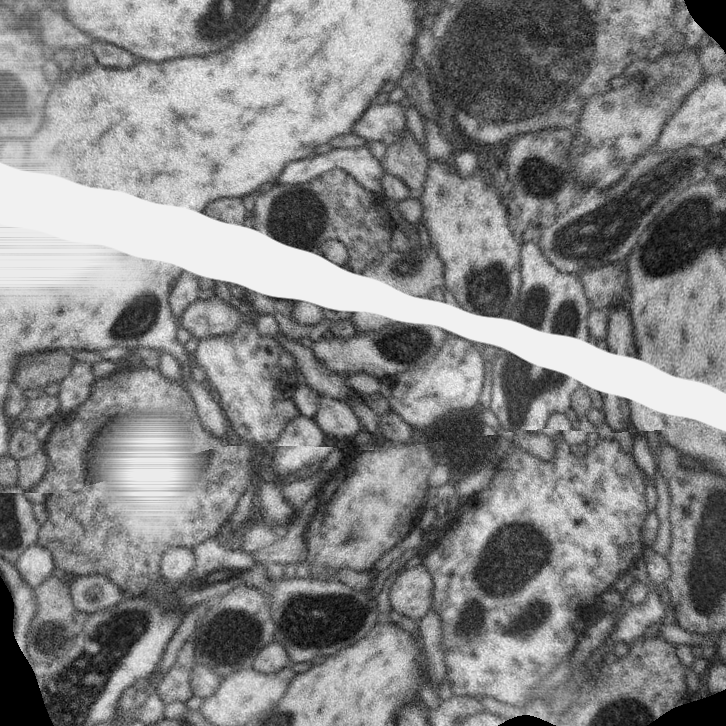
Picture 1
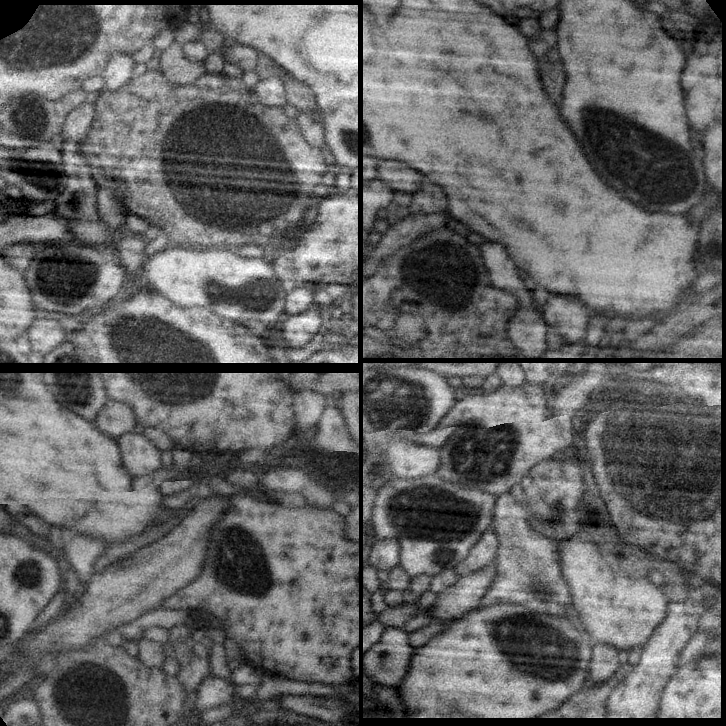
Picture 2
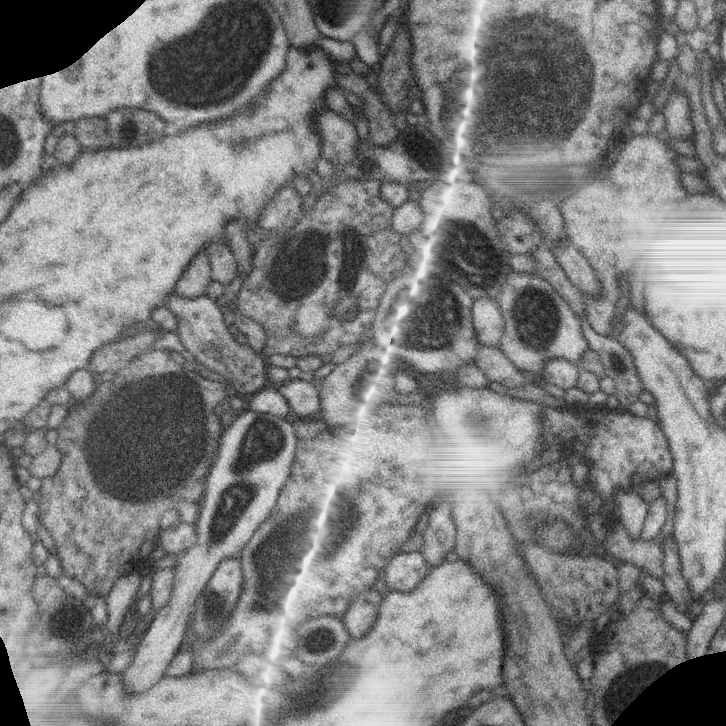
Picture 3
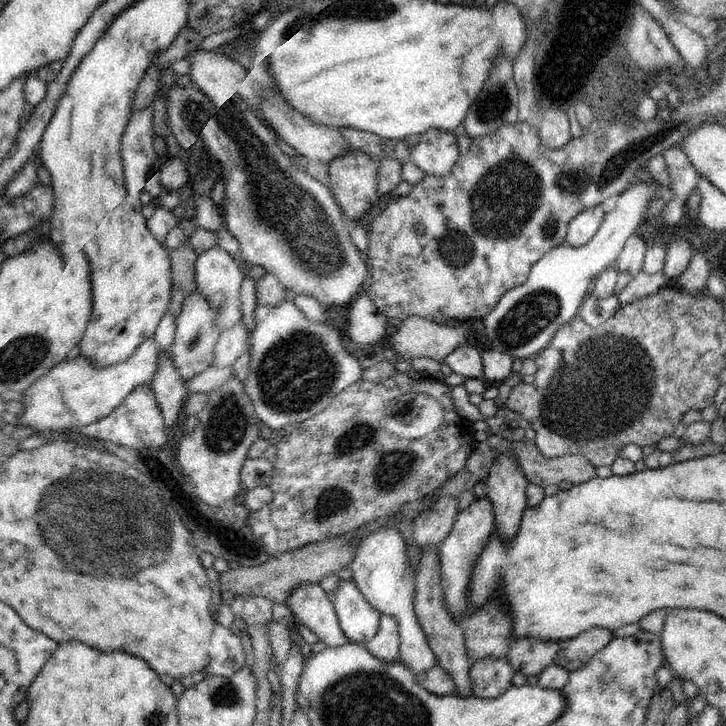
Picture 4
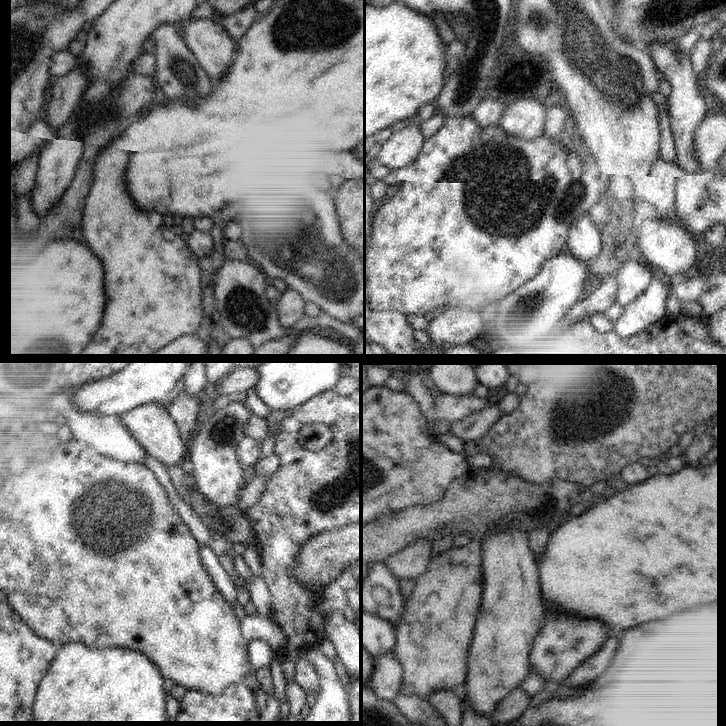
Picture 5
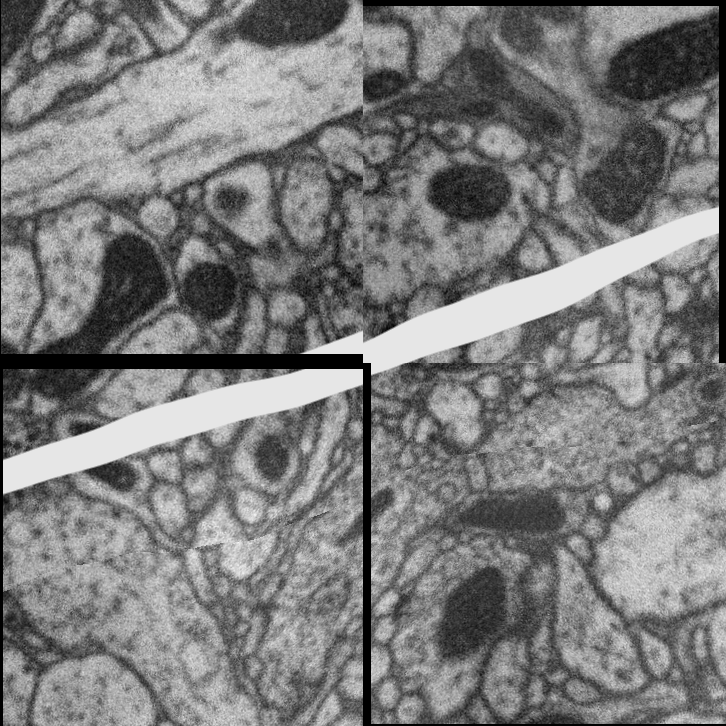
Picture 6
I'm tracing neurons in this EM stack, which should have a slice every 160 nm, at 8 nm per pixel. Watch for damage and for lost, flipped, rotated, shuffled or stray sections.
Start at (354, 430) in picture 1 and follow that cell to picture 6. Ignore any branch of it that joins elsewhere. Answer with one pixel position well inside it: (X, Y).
(461, 412)

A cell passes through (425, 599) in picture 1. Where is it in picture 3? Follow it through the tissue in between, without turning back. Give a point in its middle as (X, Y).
(403, 572)

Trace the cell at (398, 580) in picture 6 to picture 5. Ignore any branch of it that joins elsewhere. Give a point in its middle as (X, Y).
(412, 562)

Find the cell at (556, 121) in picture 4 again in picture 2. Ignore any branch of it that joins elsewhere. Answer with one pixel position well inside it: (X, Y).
(45, 333)

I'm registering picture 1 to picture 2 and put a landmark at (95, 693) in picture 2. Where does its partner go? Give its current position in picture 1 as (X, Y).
(637, 725)

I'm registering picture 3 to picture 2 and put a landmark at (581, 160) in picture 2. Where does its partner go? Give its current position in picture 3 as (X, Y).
(213, 101)

